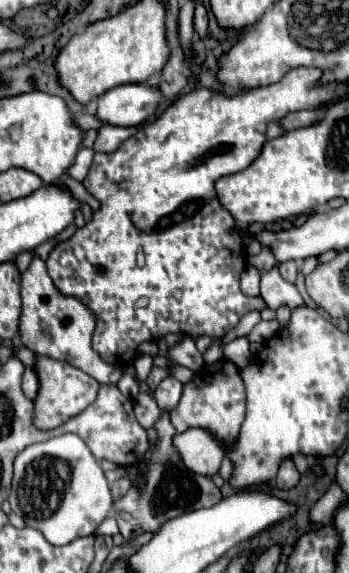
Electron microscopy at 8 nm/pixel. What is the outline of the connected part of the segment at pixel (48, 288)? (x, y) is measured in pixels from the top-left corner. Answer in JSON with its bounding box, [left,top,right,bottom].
[20,257,122,385]

